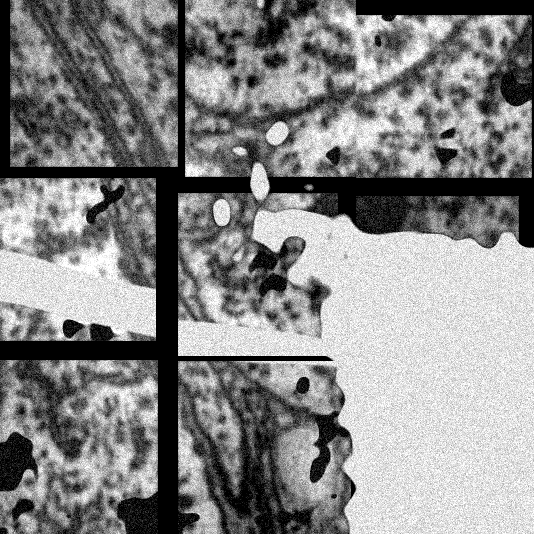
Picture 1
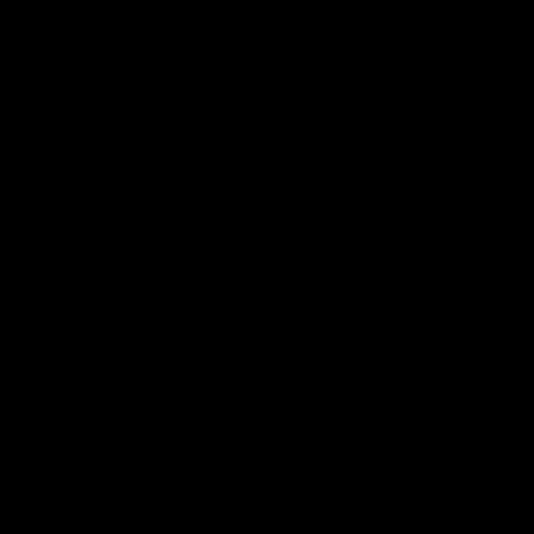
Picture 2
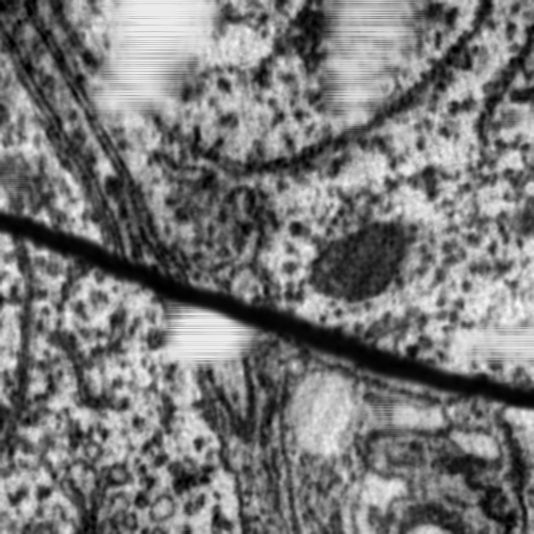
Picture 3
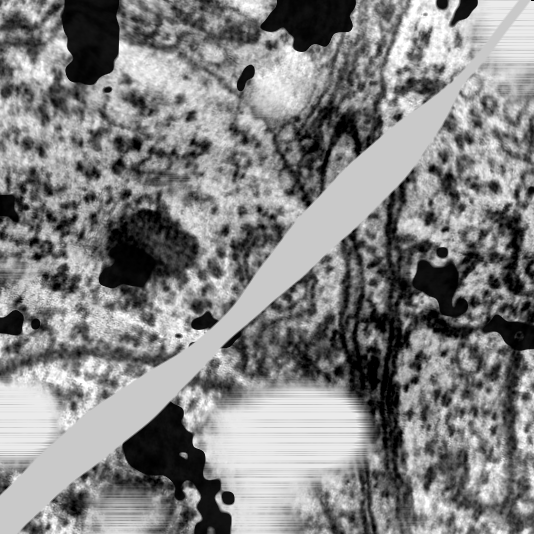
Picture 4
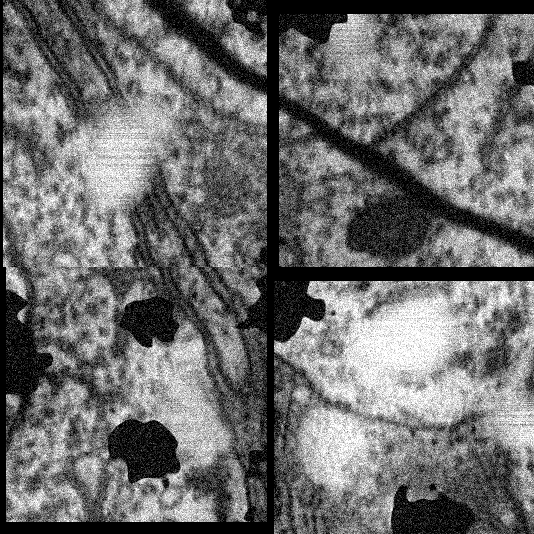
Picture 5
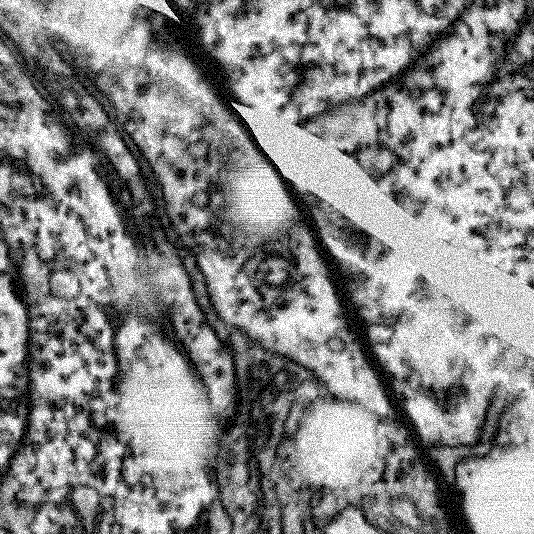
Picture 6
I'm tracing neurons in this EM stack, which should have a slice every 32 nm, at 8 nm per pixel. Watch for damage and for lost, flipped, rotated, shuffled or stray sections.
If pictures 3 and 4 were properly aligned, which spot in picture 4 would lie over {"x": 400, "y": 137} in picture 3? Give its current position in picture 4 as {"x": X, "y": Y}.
{"x": 64, "y": 327}

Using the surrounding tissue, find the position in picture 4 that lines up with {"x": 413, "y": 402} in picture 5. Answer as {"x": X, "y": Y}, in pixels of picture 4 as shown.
{"x": 196, "y": 90}

